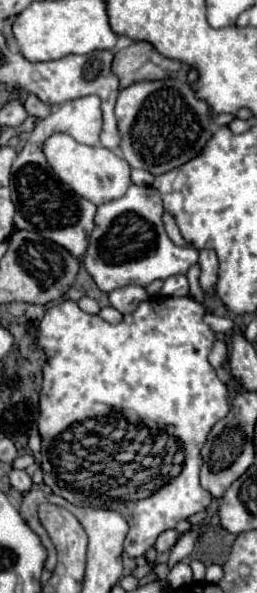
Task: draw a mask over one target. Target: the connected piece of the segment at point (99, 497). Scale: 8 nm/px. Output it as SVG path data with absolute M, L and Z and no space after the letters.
M149 297L147 301L141 301L133 313L123 315L123 321L113 325L103 321L99 315L89 315L77 307L75 301L63 301L55 307L51 307L45 317L39 323L37 331L37 345L47 353L47 365L43 365L43 387L39 393L39 417L37 417L37 429L41 435L41 469L45 477L45 485L59 497L65 497L69 503L79 507L97 507L97 509L113 509L119 511L127 523L129 533L125 537L125 553L129 557L143 557L149 547L155 545L155 539L159 533L173 529L177 521L187 519L193 513L209 509L213 497L207 493L199 483L199 469L203 465L201 449L203 441L207 441L207 435L211 427L221 421L229 413L229 389L227 385L217 377L215 369L207 361L209 351L215 343L215 333L203 323L203 313L207 309L197 303L193 297Z

